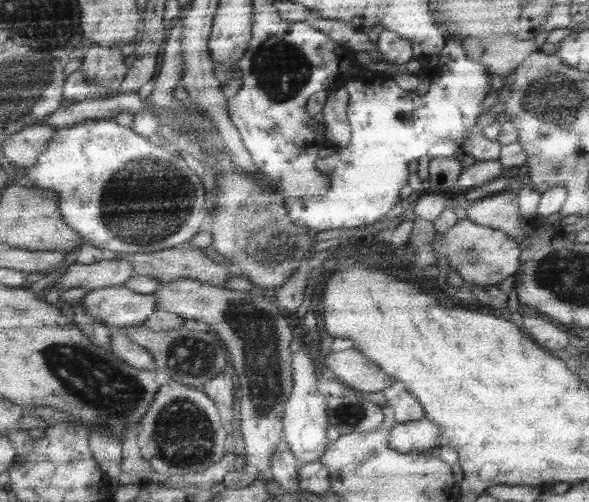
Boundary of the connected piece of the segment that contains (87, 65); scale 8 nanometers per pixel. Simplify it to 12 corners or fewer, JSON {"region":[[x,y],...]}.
{"region":[[91,46],[89,83],[120,91],[130,68],[120,49]]}

